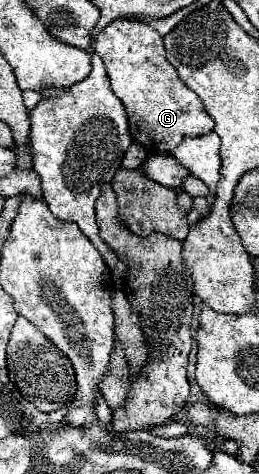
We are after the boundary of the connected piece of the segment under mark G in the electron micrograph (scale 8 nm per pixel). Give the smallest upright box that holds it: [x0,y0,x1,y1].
[93,20,213,152]

